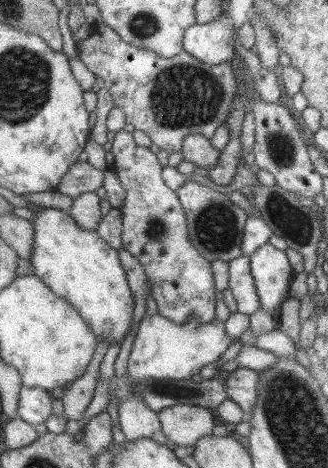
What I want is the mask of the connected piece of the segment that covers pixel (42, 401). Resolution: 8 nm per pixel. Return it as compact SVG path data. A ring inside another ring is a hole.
M22 385L17 410L19 419L32 426L44 424L51 416L52 400L49 391Z

